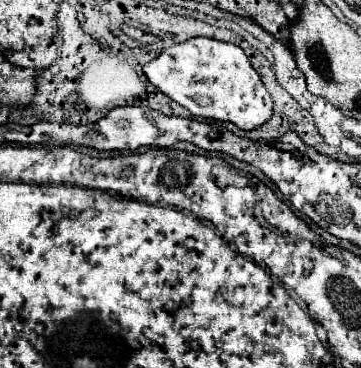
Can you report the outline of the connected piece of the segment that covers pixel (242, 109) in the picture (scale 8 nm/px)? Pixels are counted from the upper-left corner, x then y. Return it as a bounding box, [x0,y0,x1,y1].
[144,37,272,131]

